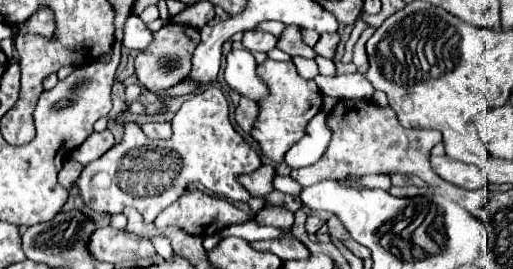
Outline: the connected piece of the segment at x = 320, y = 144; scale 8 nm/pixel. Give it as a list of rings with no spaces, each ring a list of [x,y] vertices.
[[[320,112],[312,118],[312,122],[308,124],[306,136],[302,140],[298,140],[286,154],[286,164],[290,168],[302,168],[302,166],[312,166],[314,162],[320,160],[320,156],[326,152],[328,144],[330,144],[330,136],[332,130],[328,128],[328,114]]]

